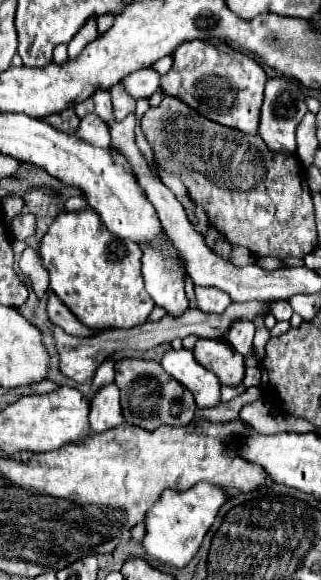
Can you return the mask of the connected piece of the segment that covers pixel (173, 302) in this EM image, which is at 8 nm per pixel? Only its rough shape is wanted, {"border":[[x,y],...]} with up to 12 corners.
{"border":[[142,247],[146,291],[166,315],[188,309],[182,263]]}

